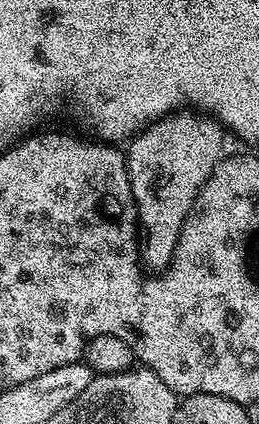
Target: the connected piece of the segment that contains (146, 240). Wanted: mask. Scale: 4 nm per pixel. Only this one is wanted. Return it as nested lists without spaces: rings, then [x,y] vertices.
[[[180,110],[170,116],[164,116],[162,120],[147,125],[142,132],[136,132],[132,144],[125,151],[127,171],[131,174],[131,193],[135,199],[137,220],[141,225],[141,260],[151,270],[162,270],[170,264],[183,223],[190,216],[195,206],[195,199],[198,198],[209,174],[225,156],[223,125],[210,115],[187,111],[191,110]]]

